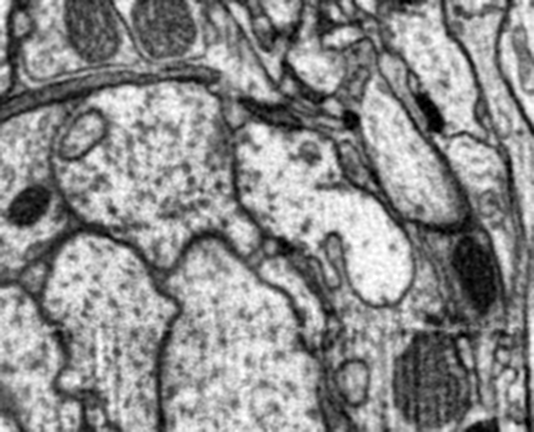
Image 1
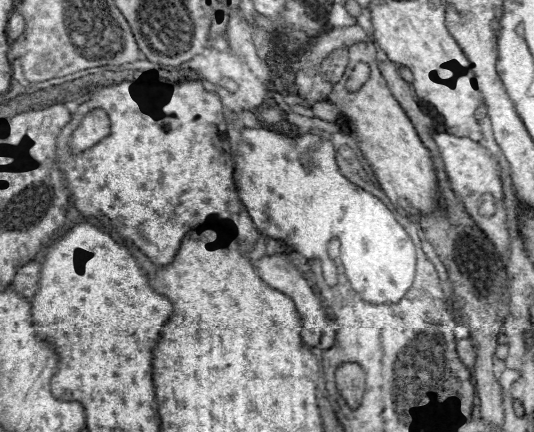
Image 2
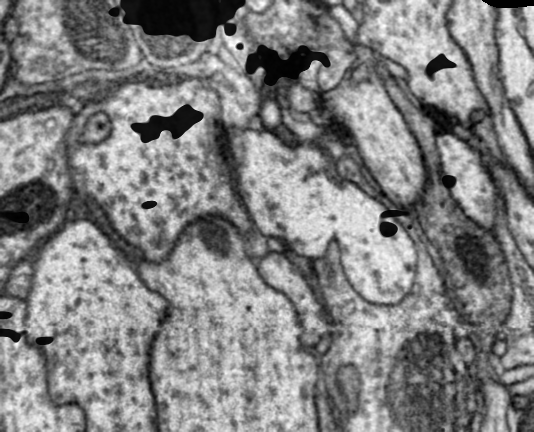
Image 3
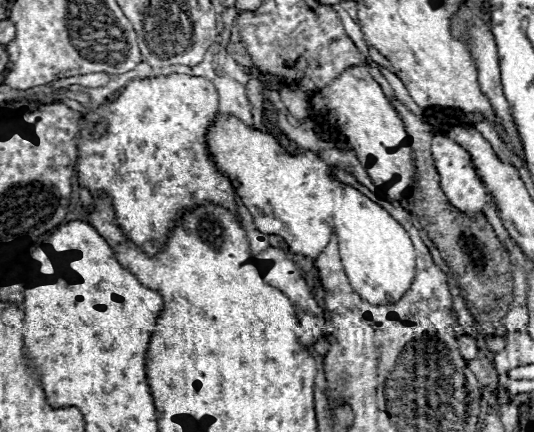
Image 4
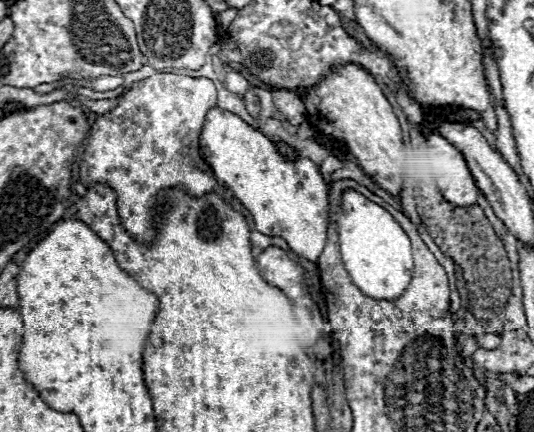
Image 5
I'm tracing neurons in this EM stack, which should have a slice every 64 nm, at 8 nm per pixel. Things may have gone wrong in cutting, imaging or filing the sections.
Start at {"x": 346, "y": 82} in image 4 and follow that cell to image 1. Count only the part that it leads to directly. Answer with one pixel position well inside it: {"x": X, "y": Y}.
{"x": 416, "y": 179}

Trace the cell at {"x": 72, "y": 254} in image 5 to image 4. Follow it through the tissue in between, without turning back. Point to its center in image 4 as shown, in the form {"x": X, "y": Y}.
{"x": 87, "y": 322}

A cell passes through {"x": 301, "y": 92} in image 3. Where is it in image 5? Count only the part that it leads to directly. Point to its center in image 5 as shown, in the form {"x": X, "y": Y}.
{"x": 290, "y": 105}

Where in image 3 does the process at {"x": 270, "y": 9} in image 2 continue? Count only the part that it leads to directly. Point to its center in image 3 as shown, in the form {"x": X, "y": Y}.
{"x": 258, "y": 0}

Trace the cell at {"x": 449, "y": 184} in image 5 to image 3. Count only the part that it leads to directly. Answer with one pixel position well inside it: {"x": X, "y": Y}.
{"x": 466, "y": 176}

